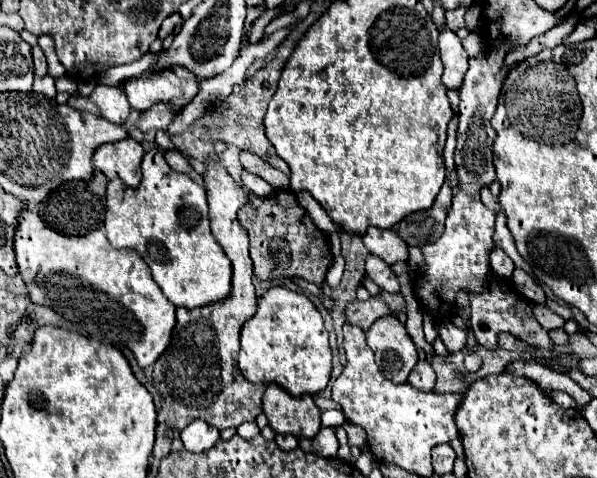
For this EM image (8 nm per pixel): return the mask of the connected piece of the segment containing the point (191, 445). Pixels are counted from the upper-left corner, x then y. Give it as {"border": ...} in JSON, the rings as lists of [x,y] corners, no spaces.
{"border":[[[194,420],[192,424],[188,424],[188,428],[180,432],[180,438],[188,452],[204,452],[216,444],[216,440],[220,438],[220,430],[200,420]]]}

